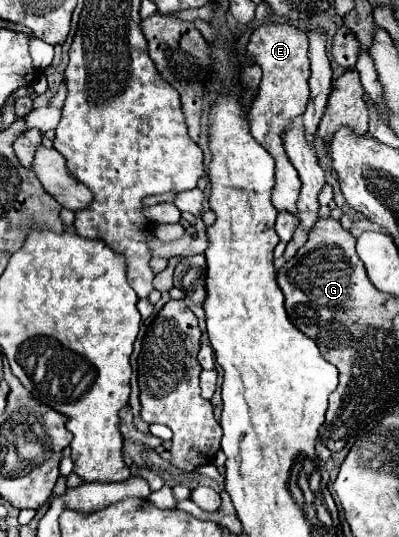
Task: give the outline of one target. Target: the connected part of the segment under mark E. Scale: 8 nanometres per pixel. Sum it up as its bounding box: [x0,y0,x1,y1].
[247,22,311,214]

